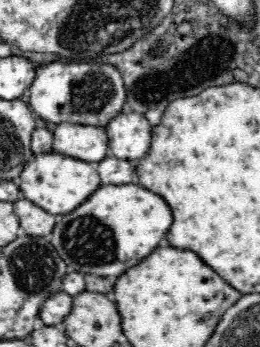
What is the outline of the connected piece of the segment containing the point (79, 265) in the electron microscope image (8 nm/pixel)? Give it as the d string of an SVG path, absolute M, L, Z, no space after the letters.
M138 184L104 185L91 196L92 200L84 203L84 208L76 208L70 215L55 215L56 226L53 228L52 244L58 254L66 261L68 272L93 274L101 277L122 276L128 268L140 264L146 256L152 254L166 238L174 218L172 210L160 194L154 194Z

